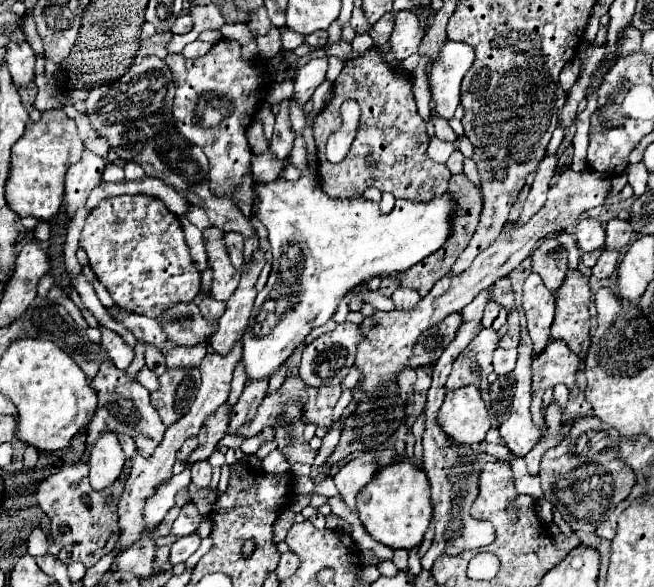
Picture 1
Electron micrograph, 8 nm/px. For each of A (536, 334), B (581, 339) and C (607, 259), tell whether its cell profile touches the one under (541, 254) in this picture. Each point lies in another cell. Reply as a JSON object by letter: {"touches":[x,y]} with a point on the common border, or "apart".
{"A":{"touches":[543,282]},"B":{"touches":[563,282]},"C":"apart"}

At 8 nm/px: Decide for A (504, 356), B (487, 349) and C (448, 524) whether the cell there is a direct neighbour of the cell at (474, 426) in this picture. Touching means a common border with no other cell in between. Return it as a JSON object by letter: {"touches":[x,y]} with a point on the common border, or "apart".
{"A":"apart","B":{"touches":[461,386]},"C":{"touches":[439,422]}}

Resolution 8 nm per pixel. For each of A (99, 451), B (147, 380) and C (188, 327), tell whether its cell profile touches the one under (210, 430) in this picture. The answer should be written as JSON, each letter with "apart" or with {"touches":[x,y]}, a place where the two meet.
{"A":"apart","B":"apart","C":"apart"}

